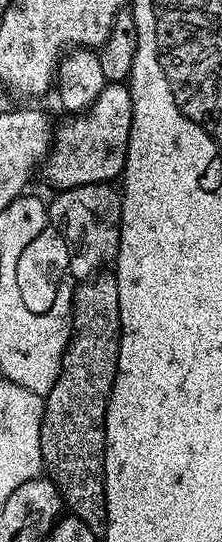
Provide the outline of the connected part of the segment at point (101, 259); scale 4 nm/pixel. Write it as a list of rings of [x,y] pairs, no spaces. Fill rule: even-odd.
[[[112,183],[88,184],[78,188],[66,188],[56,193],[57,201],[51,204],[54,213],[61,212],[65,221],[62,222],[60,231],[64,240],[69,245],[69,272],[74,278],[92,278],[106,267],[108,262],[116,261],[119,234],[121,233],[121,197],[118,189]]]

